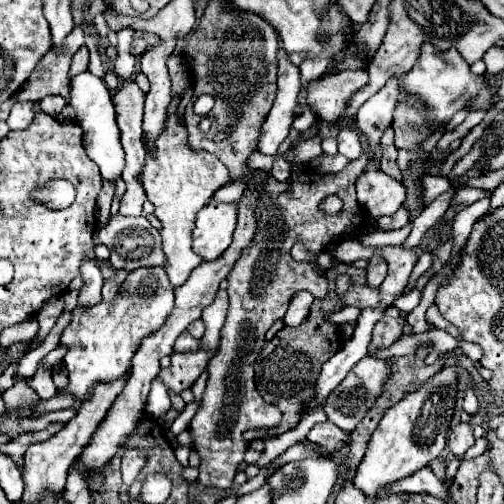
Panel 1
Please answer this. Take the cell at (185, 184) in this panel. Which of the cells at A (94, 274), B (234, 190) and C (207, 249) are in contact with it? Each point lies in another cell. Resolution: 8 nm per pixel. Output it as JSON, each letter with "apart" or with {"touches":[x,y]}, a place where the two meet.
{"A":"apart","B":{"touches":[219,188]},"C":{"touches":[193,230]}}

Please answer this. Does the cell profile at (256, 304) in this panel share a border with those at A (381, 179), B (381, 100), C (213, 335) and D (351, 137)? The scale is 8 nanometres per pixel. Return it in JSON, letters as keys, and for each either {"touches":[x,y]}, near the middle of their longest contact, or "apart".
{"A":{"touches":[356,193]},"B":{"touches":[370,152]},"C":{"touches":[224,321]},"D":{"touches":[359,156]}}

